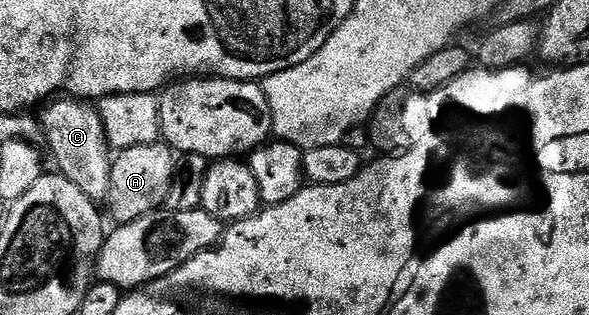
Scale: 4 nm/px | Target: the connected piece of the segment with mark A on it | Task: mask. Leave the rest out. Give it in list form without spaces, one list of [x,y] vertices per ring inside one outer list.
[[[162,140],[130,146],[114,155],[105,202],[106,205],[111,205],[111,214],[116,218],[116,223],[132,222],[141,216],[152,214],[166,203],[169,184],[175,171],[175,159],[171,147]]]

